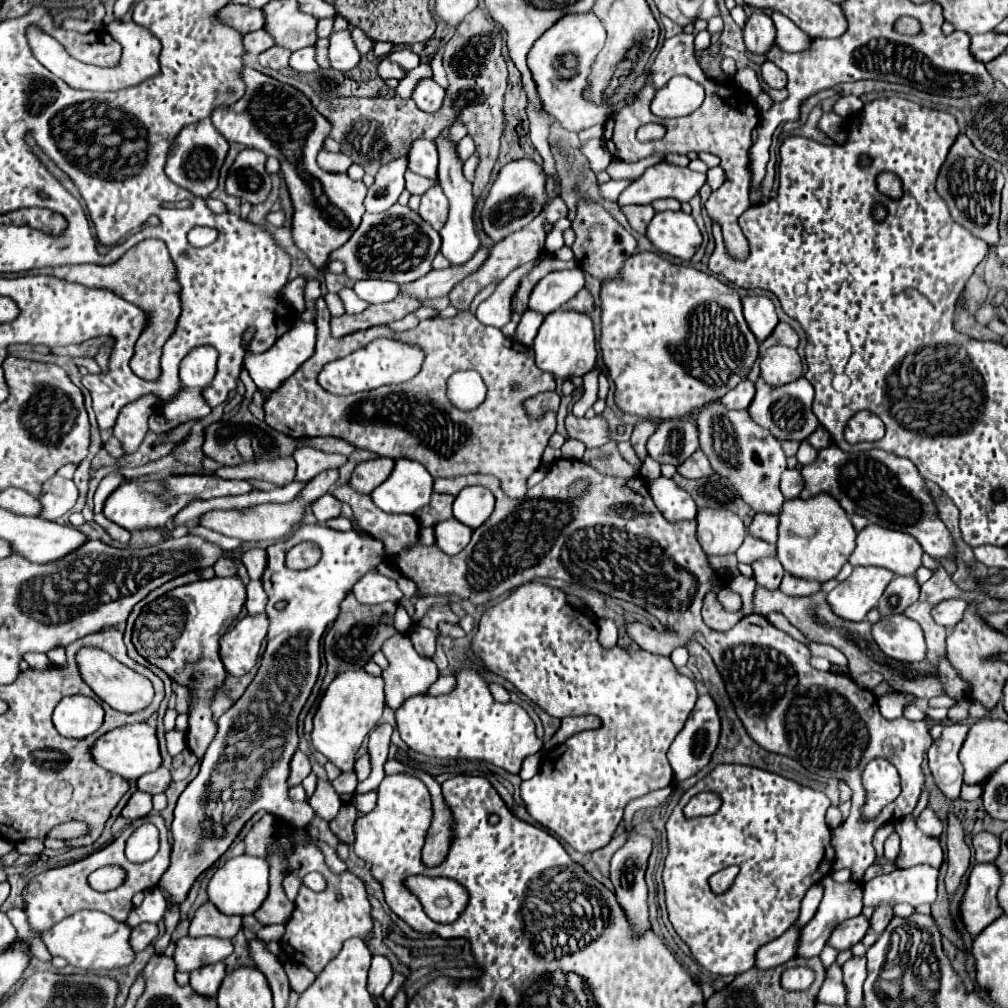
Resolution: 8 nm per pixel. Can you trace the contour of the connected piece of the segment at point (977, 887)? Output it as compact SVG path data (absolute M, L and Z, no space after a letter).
M976 863L968 877L968 889L962 901L962 919L970 935L978 935L1004 911L996 899L1002 875L994 863Z

